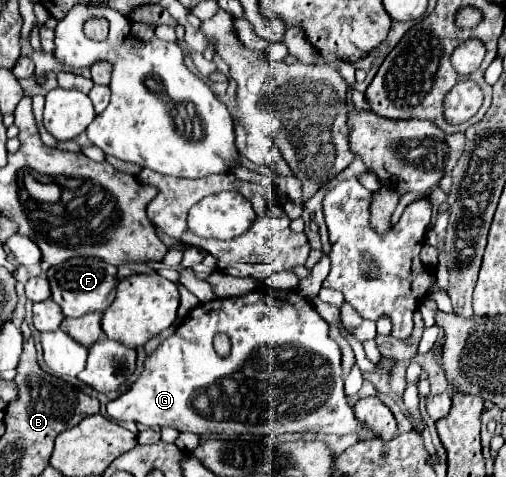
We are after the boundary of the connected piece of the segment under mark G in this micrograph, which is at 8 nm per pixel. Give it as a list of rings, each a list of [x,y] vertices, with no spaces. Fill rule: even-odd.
[[[259,288],[259,290],[249,292],[245,296],[215,298],[211,302],[197,304],[187,314],[185,322],[177,328],[177,332],[171,334],[167,340],[163,340],[159,344],[159,348],[151,356],[147,356],[145,370],[139,376],[139,380],[129,388],[129,392],[125,392],[117,400],[109,402],[107,414],[113,420],[131,420],[131,422],[139,422],[139,424],[151,426],[151,428],[169,426],[169,428],[175,428],[179,432],[193,432],[193,434],[209,434],[209,432],[219,432],[221,434],[221,432],[225,432],[225,434],[279,436],[279,434],[285,434],[285,432],[323,432],[323,434],[357,434],[359,438],[371,438],[373,436],[371,430],[363,422],[357,420],[355,412],[351,412],[351,406],[345,400],[343,378],[341,378],[341,350],[329,338],[329,324],[317,314],[317,310],[311,306],[311,302],[301,298],[295,290],[273,290],[273,288]],[[217,332],[225,332],[233,342],[233,352],[231,352],[229,358],[221,358],[213,350],[213,336]]]

